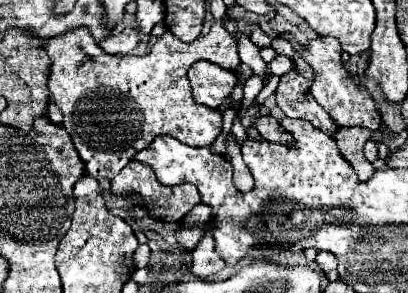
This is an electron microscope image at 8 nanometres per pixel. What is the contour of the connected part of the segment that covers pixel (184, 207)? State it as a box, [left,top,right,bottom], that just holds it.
[111,160,201,222]

